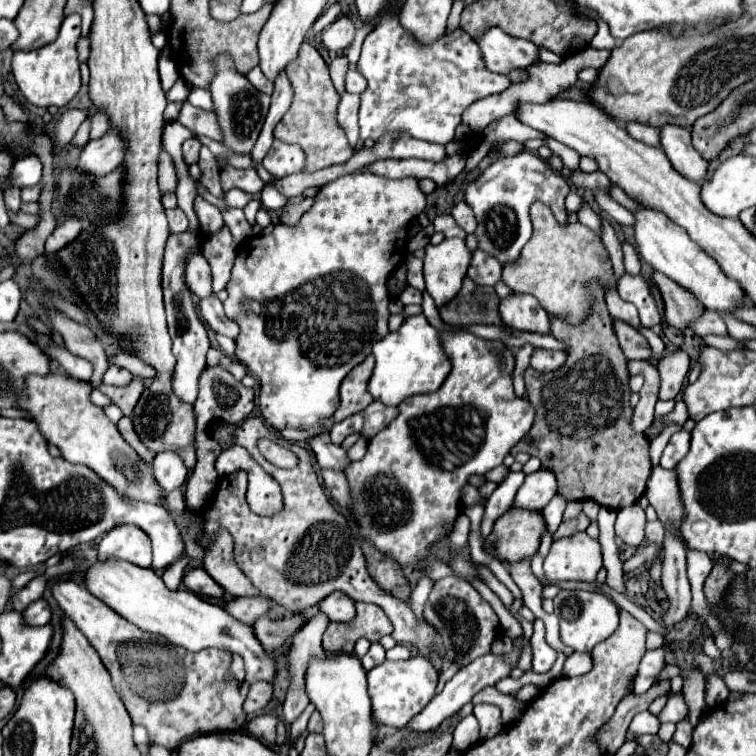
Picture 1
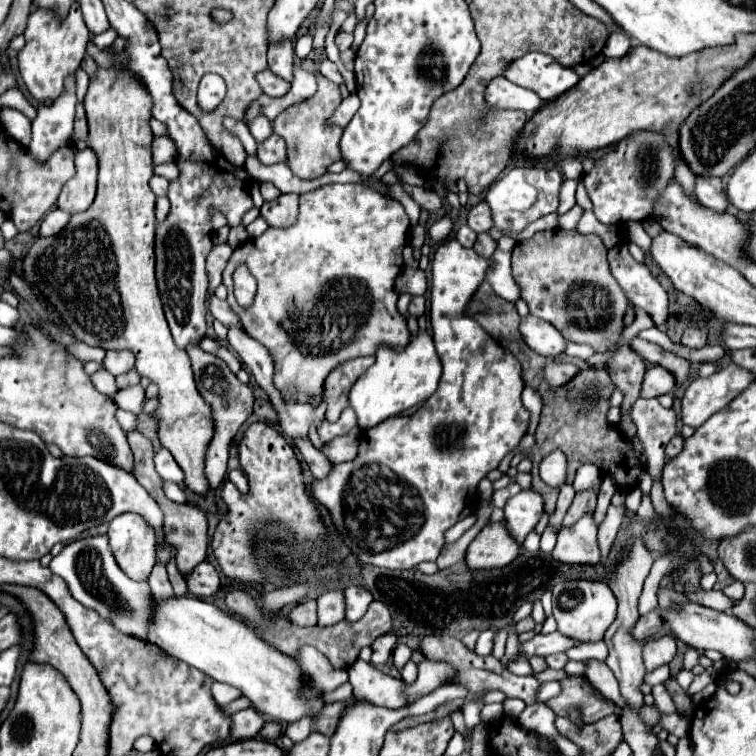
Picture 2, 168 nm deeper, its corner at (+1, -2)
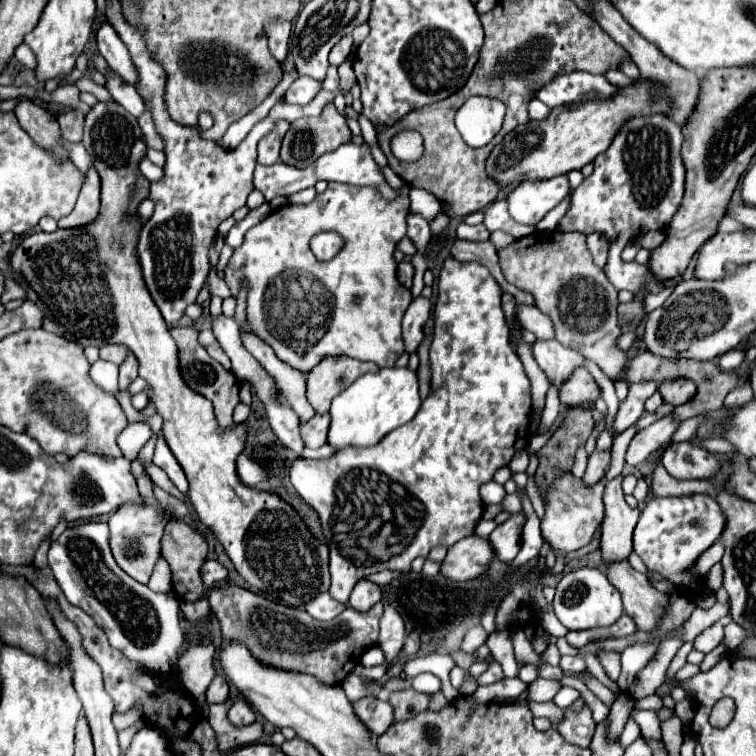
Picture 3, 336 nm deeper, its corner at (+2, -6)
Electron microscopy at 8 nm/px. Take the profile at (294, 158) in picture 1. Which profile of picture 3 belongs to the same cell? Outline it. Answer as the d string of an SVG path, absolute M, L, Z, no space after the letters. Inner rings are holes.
M279 121L277 127L259 141L259 157L257 157L259 163L273 165L273 163L279 161L281 141L283 141L283 135L287 133L287 129L289 129L289 123L287 121Z

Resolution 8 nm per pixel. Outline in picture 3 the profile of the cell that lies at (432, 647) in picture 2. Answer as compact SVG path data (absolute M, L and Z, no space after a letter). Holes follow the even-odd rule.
M583 705L583 709L573 711L571 707L563 711L563 719L559 721L559 733L565 741L579 745L579 747L589 747L593 733L595 733L595 723L591 717L589 705Z

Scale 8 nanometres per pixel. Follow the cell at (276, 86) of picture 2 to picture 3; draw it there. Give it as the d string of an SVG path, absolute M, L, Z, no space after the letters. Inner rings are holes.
M299 77L285 91L285 103L307 105L319 93L319 89L321 89L321 83L319 81L313 81L311 77Z

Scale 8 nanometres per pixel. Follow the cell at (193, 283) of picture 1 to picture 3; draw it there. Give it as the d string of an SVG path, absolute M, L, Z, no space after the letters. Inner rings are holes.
M241 333L241 341L243 341L245 349L261 363L261 367L277 381L279 389L283 391L291 409L299 415L301 423L307 423L315 415L315 411L305 397L305 375L299 373L297 369L281 363L275 357L273 349L269 345L265 345L265 341L261 341L255 333Z

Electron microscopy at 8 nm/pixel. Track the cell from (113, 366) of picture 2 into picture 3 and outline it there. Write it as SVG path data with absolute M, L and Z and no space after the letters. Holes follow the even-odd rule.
M105 345L101 347L101 359L111 361L115 365L121 365L127 357L127 349L123 345Z

